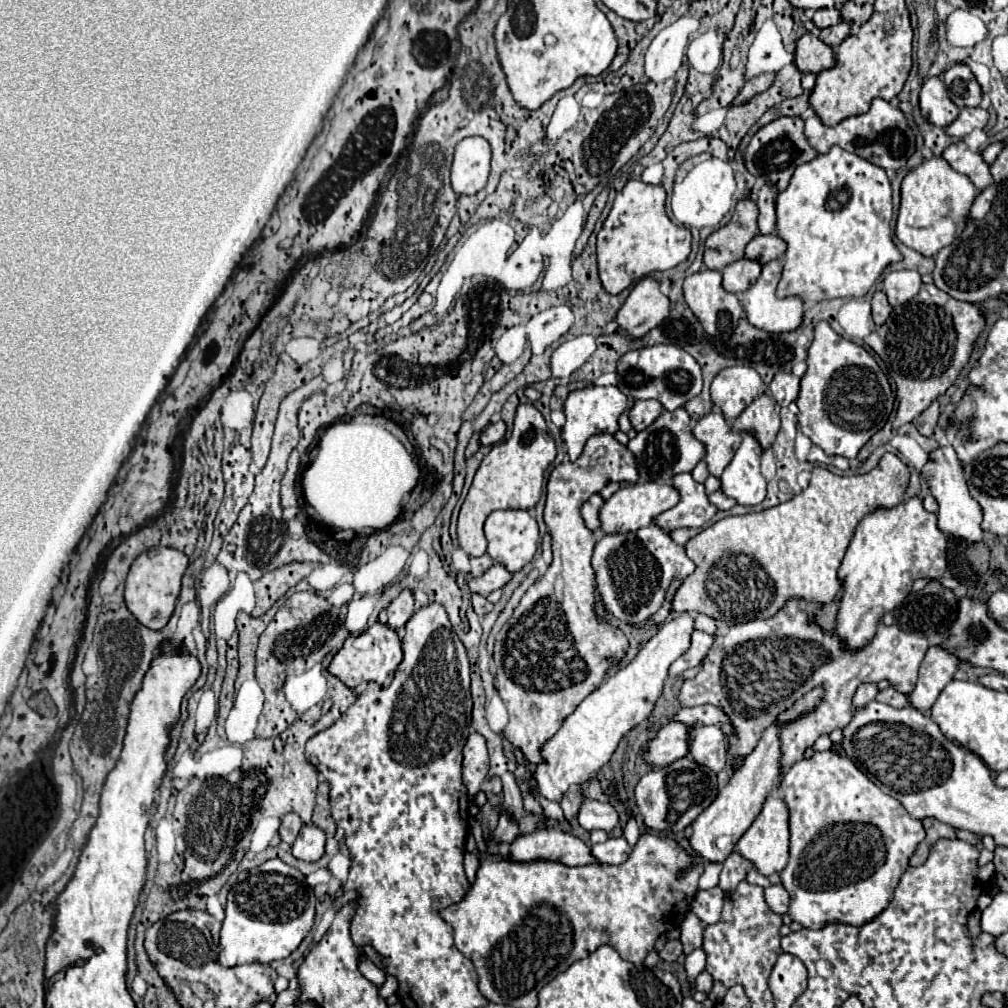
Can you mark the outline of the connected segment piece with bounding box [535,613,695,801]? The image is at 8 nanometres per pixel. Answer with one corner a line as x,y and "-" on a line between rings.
689,613
663,623
657,635
647,641
647,645
625,669
619,669
597,691
593,691
579,703
579,707
555,733
555,737
551,737
541,749
543,763
535,767
539,795
551,801
561,801
571,787
589,781
611,759
619,739
651,713
657,697
661,695
671,663
681,657
691,645
693,625
695,619

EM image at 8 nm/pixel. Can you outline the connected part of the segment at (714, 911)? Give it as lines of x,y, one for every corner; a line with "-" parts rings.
713,887
713,889
707,889
707,891
699,889
699,891
695,893
693,901
691,901
691,913
695,913
695,915
701,919
703,925
713,925
713,923
717,923
719,917
721,917
723,901
725,901
725,893
723,893
719,887

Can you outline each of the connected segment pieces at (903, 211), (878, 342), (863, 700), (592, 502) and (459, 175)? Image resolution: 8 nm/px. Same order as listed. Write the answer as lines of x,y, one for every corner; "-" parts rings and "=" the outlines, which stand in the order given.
933,157
923,161
917,169
909,171
901,183
901,207
895,225
897,239
921,255
935,257
939,249
951,245
953,239
961,235
975,195
973,183
953,171
945,159
=
923,285
921,291
911,301
895,307
893,313
889,315
889,319
879,329
875,329
871,335
867,335
867,339
863,339
883,359
889,375
893,377
893,381
897,385
899,409
897,409
893,427
911,423
915,417
919,417
931,405
933,399
937,399
937,395
945,393
953,385
959,371
969,361
971,345
977,339
977,335
981,333
983,325
985,325
985,321
983,321
983,311
979,305
957,301
957,299
949,297
947,293
939,291
935,285
=
875,683
861,685
861,687
855,691
855,697
853,697
853,709
867,707
867,703
869,703
869,701
873,701
877,693
879,693
879,691
877,691
877,685
875,685
=
597,493
597,495
591,495
591,497
583,503
583,507
581,507
581,517
583,517
583,521
585,521
587,529
591,529
593,533
601,529
599,511
601,511
603,503
605,503
605,501
603,501
603,497
=
465,137
455,147
451,165
451,187
457,195
475,195
485,187
491,149
483,137

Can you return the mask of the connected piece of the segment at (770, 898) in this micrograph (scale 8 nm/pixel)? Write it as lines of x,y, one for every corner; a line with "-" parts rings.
769,885
765,889
765,901
779,915
785,915
789,909
789,893
783,889
783,885

